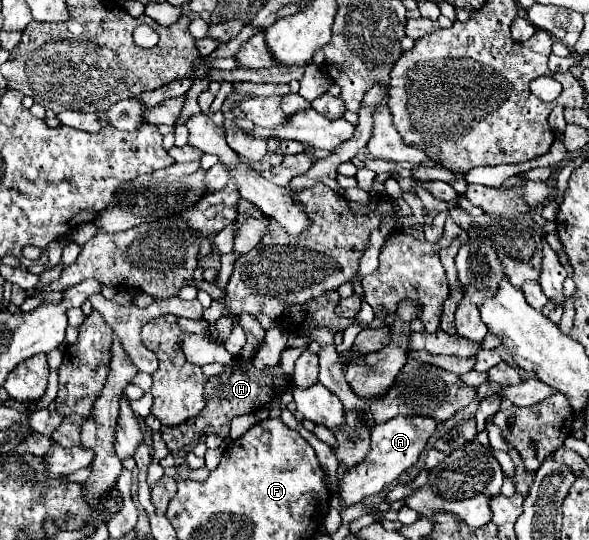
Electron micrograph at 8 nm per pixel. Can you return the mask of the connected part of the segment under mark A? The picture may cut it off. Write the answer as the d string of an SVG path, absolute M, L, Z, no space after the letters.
M393 417L383 425L375 425L375 433L371 433L371 449L367 457L357 463L343 479L341 503L343 507L353 505L369 495L381 493L387 485L391 485L403 471L417 463L419 455L425 449L427 439L437 431L435 419L419 419L419 417Z

